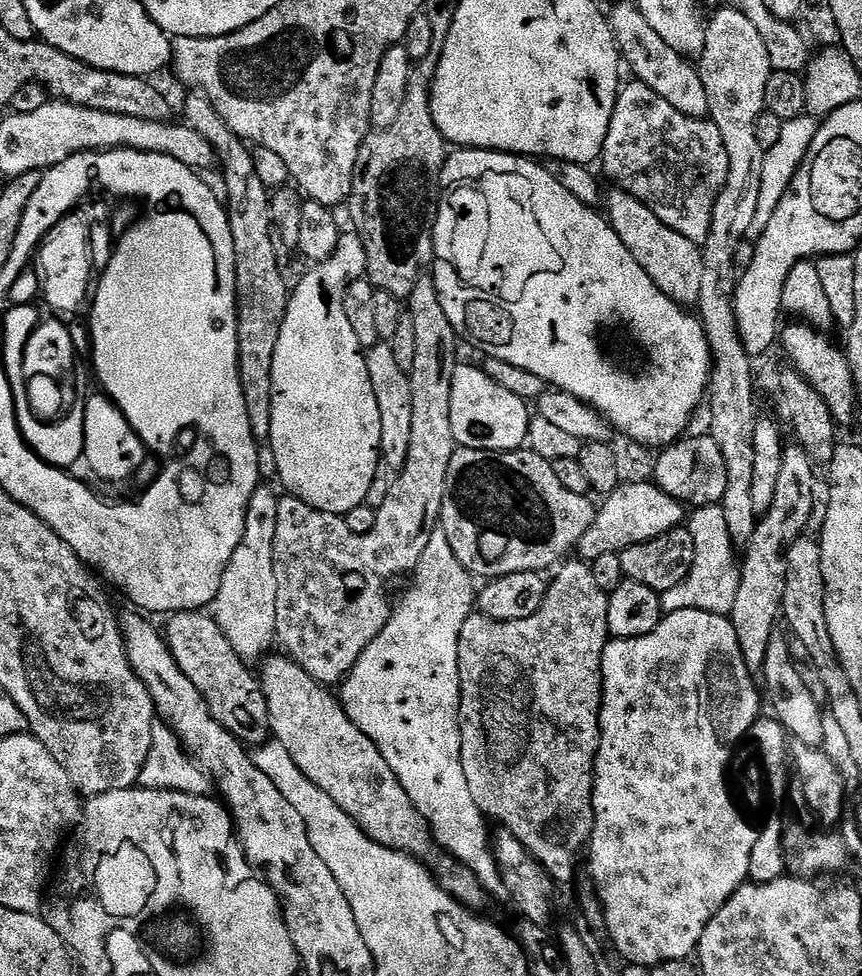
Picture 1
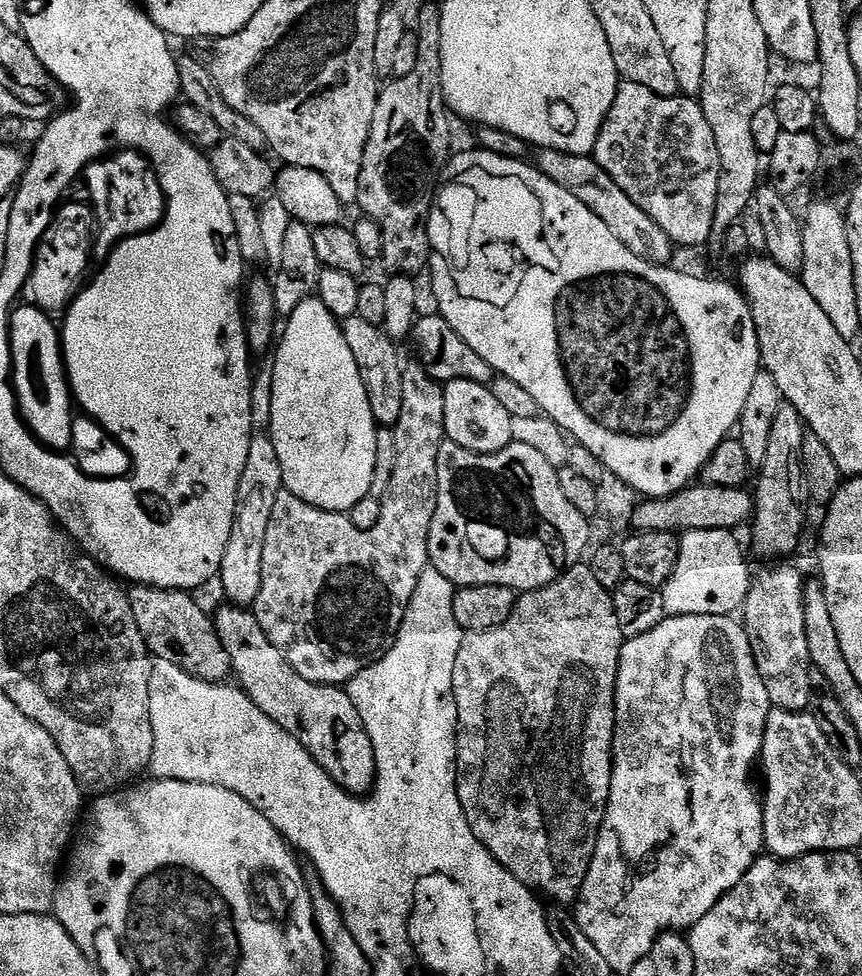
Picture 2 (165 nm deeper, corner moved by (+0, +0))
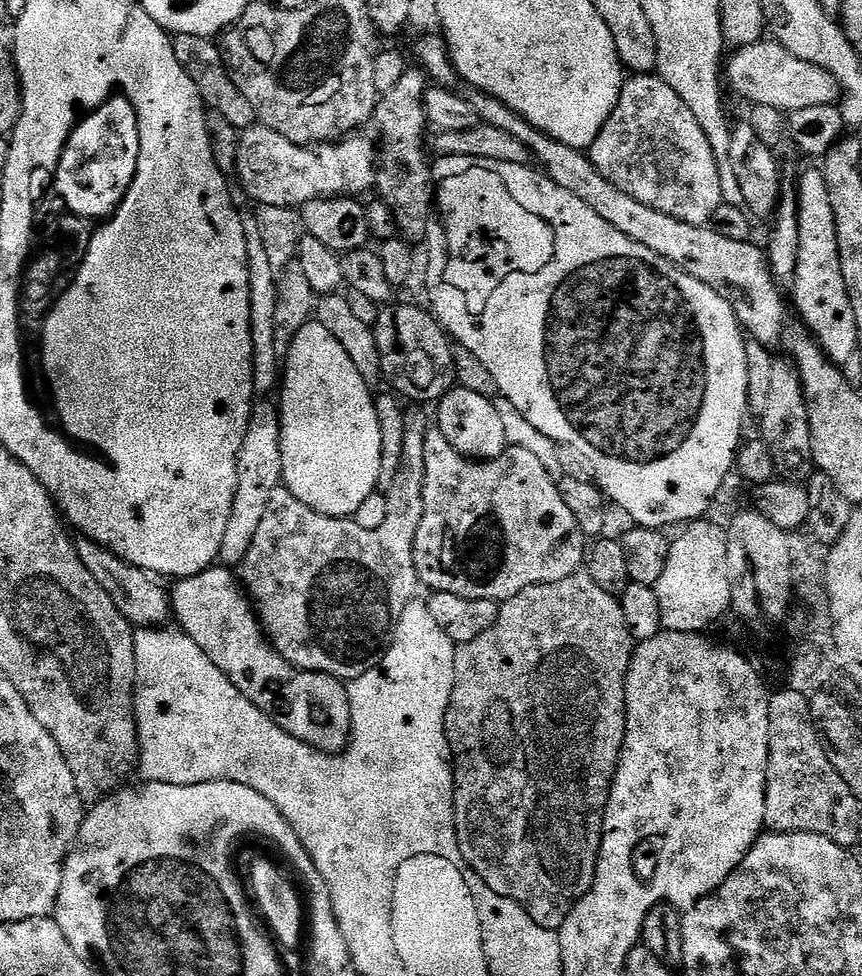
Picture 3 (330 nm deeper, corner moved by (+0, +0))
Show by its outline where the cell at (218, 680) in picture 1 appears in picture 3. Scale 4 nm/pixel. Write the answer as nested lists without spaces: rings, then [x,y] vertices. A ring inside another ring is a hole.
[[[80,538],[75,541],[75,545],[78,550],[78,558],[82,558],[82,566],[86,566],[86,570],[90,570],[90,574],[94,574],[98,586],[102,586],[102,590],[106,590],[106,594],[110,594],[110,602],[114,602],[114,606],[118,606],[118,610],[127,618],[129,624],[141,629],[159,628],[169,623],[169,593],[163,592],[149,573],[135,568],[130,562],[126,562],[118,554],[96,544],[93,540]]]

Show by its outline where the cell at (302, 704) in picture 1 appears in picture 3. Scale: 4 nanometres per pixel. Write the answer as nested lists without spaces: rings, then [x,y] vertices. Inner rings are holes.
[[[213,566],[197,576],[175,581],[176,589],[170,592],[170,612],[180,623],[179,631],[198,642],[202,654],[286,734],[319,752],[344,751],[352,739],[352,711],[345,681],[321,672],[304,672],[286,662],[273,648],[245,589],[228,572],[227,567]]]

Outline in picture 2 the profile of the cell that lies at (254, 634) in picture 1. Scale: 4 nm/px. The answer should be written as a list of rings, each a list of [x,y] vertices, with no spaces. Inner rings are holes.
[[[253,435],[250,442],[250,455],[246,458],[246,470],[238,486],[236,517],[222,558],[218,584],[224,587],[231,603],[236,606],[255,605],[258,592],[262,590],[262,548],[266,546],[266,530],[270,527],[270,518],[274,514],[274,502],[278,494],[285,491],[282,482],[282,466],[278,462],[278,450],[274,450],[271,435]]]

